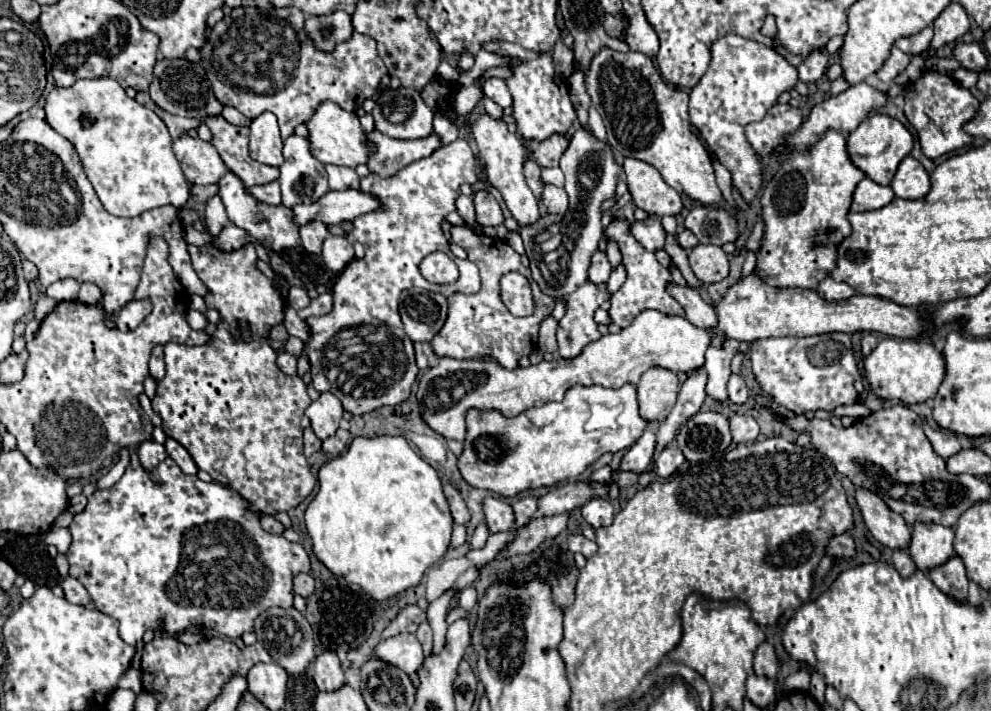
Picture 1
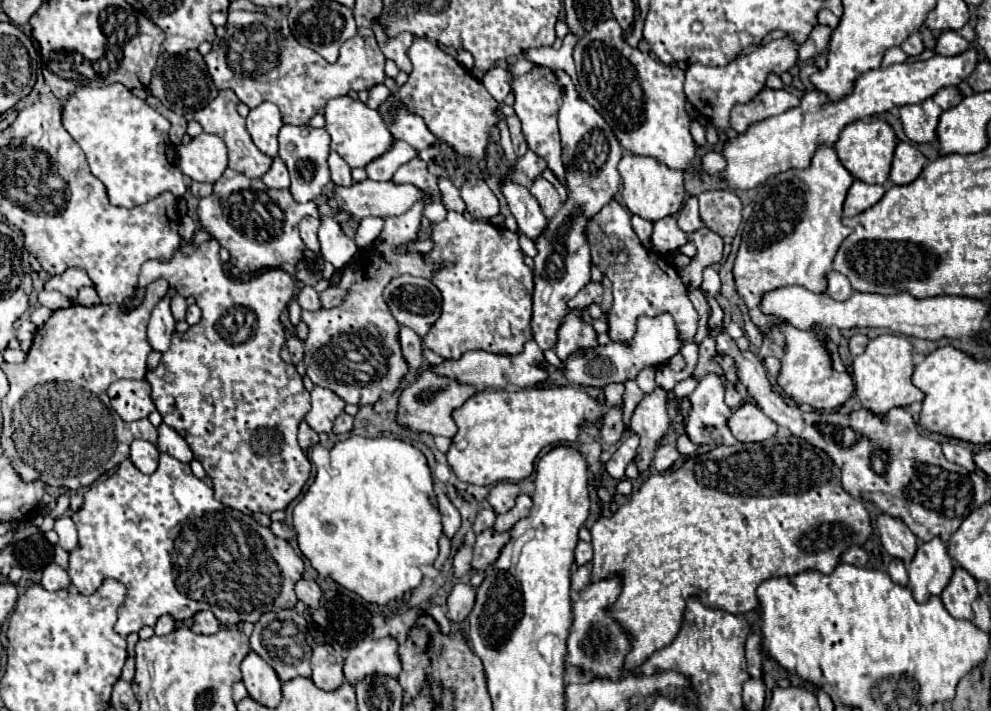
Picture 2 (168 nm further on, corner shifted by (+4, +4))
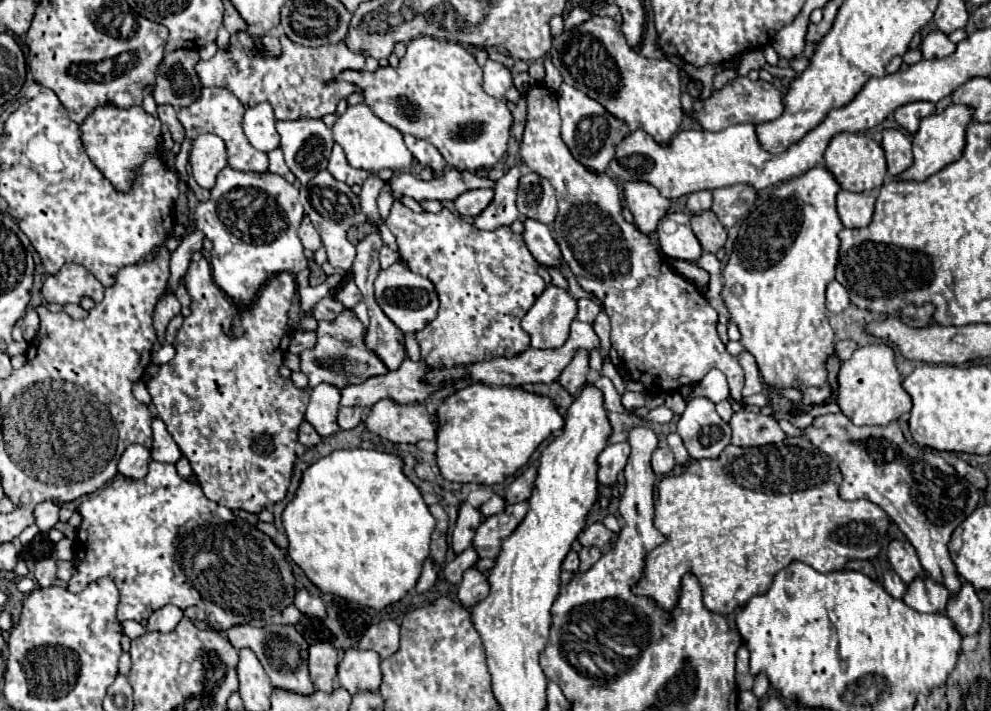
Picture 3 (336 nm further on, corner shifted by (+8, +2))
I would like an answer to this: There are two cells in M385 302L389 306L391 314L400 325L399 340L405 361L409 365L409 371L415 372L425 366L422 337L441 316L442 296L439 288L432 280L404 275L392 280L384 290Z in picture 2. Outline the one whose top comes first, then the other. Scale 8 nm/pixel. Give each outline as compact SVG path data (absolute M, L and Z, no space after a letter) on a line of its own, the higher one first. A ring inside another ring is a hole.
M411 275L395 278L386 286L384 297L391 314L393 314L400 327L410 328L419 337L424 337L429 333L431 326L441 316L441 292L432 280Z
M400 327L399 340L409 371L420 371L425 366L422 337L417 336L410 328Z

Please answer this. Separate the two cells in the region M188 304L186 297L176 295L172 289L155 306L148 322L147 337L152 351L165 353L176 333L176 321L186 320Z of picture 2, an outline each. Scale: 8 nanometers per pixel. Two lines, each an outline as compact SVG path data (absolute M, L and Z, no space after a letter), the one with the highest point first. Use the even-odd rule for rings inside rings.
M170 289L151 314L147 337L152 351L165 353L169 349L174 333L176 333L176 321L173 319L170 309L170 300L173 295L176 295L176 292Z
M173 295L170 300L170 309L175 321L186 320L186 312L188 310L188 304L186 297L180 295Z

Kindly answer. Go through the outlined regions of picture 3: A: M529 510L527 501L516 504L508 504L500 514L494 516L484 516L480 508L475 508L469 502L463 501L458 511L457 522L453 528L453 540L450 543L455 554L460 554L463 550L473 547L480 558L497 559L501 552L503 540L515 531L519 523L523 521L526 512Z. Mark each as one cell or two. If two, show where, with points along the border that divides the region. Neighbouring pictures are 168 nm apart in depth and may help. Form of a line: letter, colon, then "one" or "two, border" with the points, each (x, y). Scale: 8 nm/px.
A: two, border (486, 517), (474, 531), (471, 540), (472, 546)

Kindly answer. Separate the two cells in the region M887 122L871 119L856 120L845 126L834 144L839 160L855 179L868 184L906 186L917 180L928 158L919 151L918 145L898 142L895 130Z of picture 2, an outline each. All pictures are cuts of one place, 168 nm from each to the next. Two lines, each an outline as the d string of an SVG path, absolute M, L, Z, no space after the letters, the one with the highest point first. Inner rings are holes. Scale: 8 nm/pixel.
M871 119L856 120L845 126L834 144L839 160L855 179L868 184L887 186L893 155L898 144L895 130L887 122Z
M898 142L889 173L889 184L906 186L922 174L924 166L928 164L928 158L923 156L918 147L914 143Z

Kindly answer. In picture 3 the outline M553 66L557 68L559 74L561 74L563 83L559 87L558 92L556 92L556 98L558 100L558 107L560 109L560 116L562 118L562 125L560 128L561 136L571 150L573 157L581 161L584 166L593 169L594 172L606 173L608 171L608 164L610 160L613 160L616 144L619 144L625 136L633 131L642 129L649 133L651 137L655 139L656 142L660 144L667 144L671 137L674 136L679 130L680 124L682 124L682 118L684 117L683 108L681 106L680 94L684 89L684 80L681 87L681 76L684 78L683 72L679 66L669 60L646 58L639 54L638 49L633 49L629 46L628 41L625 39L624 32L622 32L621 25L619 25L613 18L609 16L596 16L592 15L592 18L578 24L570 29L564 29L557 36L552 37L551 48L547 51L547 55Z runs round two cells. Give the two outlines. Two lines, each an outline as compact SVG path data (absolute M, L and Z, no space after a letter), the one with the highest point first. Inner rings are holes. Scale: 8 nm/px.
M592 15L592 18L586 22L570 29L564 29L557 36L552 37L551 48L547 51L546 57L561 74L563 83L572 85L587 96L593 97L610 113L613 113L613 116L626 122L630 133L642 129L649 133L656 142L667 144L679 130L684 117L680 101L680 94L684 89L684 80L681 87L683 72L679 66L667 59L655 60L641 56L638 49L629 46L621 25L613 18Z
M561 83L555 95L562 118L560 133L573 157L594 172L606 173L610 160L613 160L616 144L630 133L628 125L620 118L613 116L613 113L610 113L593 97L587 96L572 85Z

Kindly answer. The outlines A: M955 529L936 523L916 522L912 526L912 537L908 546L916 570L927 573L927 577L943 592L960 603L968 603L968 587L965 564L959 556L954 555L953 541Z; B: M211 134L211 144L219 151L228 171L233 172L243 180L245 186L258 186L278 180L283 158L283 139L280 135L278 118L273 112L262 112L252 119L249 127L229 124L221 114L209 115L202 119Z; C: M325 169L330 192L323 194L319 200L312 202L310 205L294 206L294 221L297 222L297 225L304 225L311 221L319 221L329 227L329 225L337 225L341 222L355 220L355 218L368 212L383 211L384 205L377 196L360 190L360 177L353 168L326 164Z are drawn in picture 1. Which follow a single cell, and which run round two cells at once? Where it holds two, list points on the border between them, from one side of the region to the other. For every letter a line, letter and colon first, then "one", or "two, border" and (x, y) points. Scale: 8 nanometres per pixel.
A: two, border (953, 554), (946, 561), (926, 572)
B: two, border (248, 127), (249, 154), (262, 163), (279, 167)
C: two, border (359, 189), (344, 189), (330, 190)

